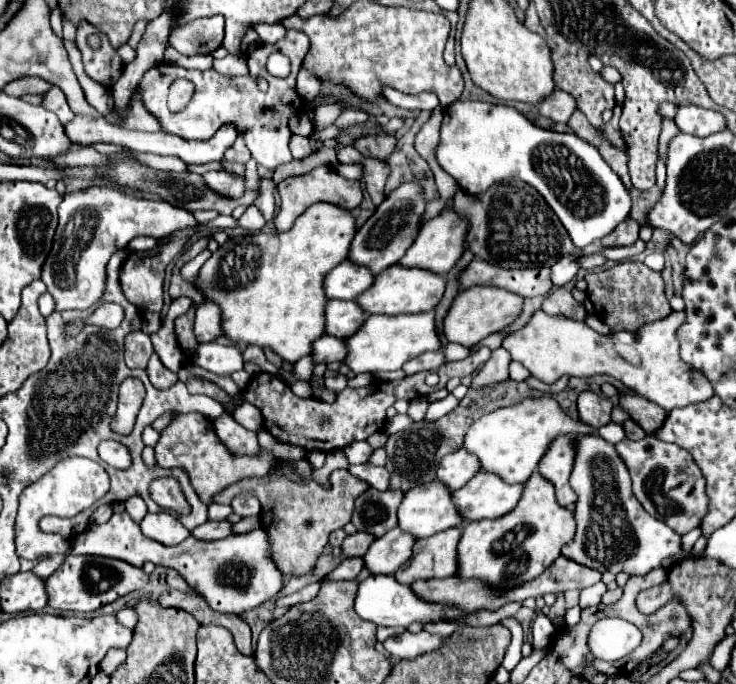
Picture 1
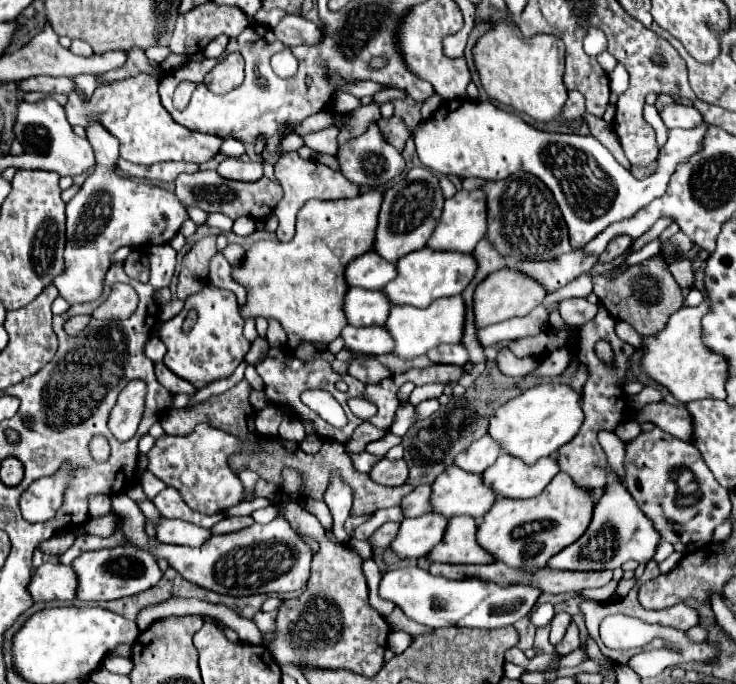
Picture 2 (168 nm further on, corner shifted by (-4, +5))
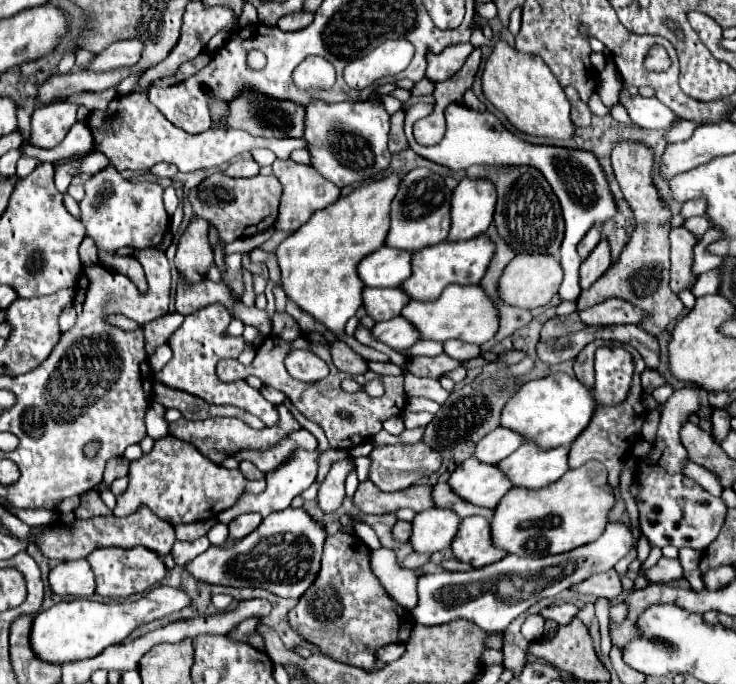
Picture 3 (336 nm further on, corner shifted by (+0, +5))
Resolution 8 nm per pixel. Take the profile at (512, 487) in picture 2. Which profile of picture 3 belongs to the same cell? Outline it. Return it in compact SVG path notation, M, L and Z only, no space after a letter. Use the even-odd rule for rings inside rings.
M526 442L498 466L514 486L542 488L568 472L568 450L564 446L542 450L534 442Z

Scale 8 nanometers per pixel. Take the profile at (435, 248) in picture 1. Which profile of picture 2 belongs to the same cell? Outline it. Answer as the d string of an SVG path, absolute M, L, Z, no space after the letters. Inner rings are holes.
M458 190L450 200L444 202L442 216L438 220L438 226L434 228L428 248L432 250L452 250L452 252L462 252L470 254L474 252L474 246L484 238L486 234L486 198L480 190Z

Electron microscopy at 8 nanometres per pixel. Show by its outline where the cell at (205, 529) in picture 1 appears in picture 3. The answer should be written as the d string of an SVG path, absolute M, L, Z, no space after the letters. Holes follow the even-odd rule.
M250 512L250 514L242 514L242 516L238 516L236 520L232 520L230 524L228 524L228 528L230 528L230 536L232 538L244 538L244 536L248 536L250 532L254 532L258 526L260 526L260 522L262 522L262 516L258 514L258 512Z

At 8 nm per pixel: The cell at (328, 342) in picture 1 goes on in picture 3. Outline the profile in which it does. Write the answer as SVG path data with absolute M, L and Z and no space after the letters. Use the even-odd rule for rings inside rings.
M402 316L392 318L388 322L378 322L372 328L372 332L378 340L382 340L384 344L388 344L390 348L396 348L396 350L412 348L420 340L420 332L414 326L410 326L410 322Z

